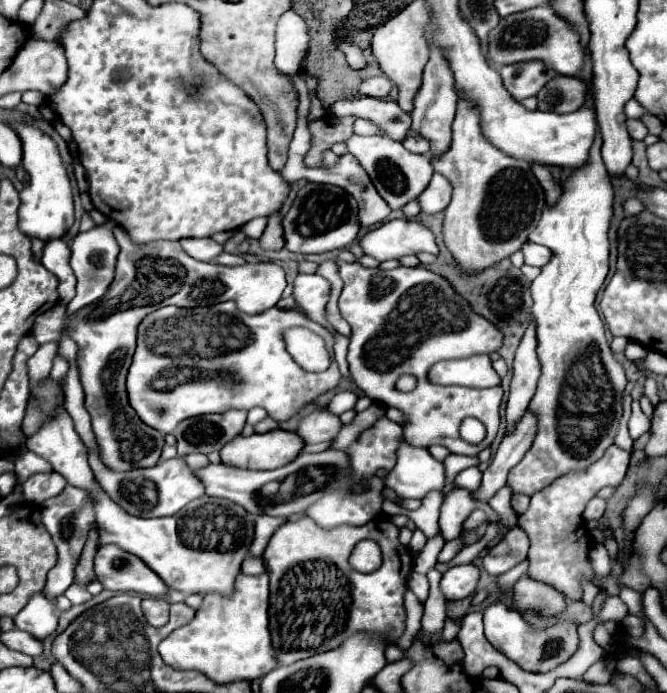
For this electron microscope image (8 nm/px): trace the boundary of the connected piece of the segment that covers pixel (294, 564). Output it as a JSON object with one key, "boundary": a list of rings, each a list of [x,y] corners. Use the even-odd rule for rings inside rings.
{"boundary":[[[300,518],[296,522],[282,524],[270,538],[264,550],[266,570],[270,574],[270,636],[272,646],[276,650],[278,664],[294,664],[302,658],[308,658],[316,652],[326,652],[344,642],[348,634],[356,630],[372,632],[372,628],[382,628],[388,642],[396,642],[404,632],[404,592],[408,590],[406,582],[412,572],[412,552],[400,544],[398,528],[388,520],[372,520],[364,526],[336,526],[336,528],[320,528],[312,518]],[[360,540],[374,540],[382,550],[382,566],[376,572],[362,574],[350,568],[348,556]]]}

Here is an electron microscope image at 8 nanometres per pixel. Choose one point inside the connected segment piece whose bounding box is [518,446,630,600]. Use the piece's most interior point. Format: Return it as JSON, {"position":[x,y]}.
{"position":[558,555]}

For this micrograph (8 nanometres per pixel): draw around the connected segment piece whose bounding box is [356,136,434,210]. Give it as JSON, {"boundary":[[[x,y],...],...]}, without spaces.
{"boundary":[[[368,136],[368,148],[366,148],[366,154],[362,156],[356,156],[364,170],[368,172],[372,184],[376,186],[378,194],[386,200],[386,204],[390,208],[402,208],[406,202],[414,200],[430,182],[434,170],[432,170],[432,164],[428,160],[428,156],[424,154],[414,154],[414,152],[408,152],[400,142],[394,142],[390,138],[380,138],[380,136]]]}

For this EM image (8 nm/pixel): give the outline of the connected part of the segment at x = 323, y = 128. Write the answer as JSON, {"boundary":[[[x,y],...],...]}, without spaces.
{"boundary":[[[324,116],[308,124],[312,134],[312,146],[304,158],[308,166],[322,166],[322,152],[330,148],[334,142],[344,142],[352,136],[352,124],[356,118],[334,118]]]}

